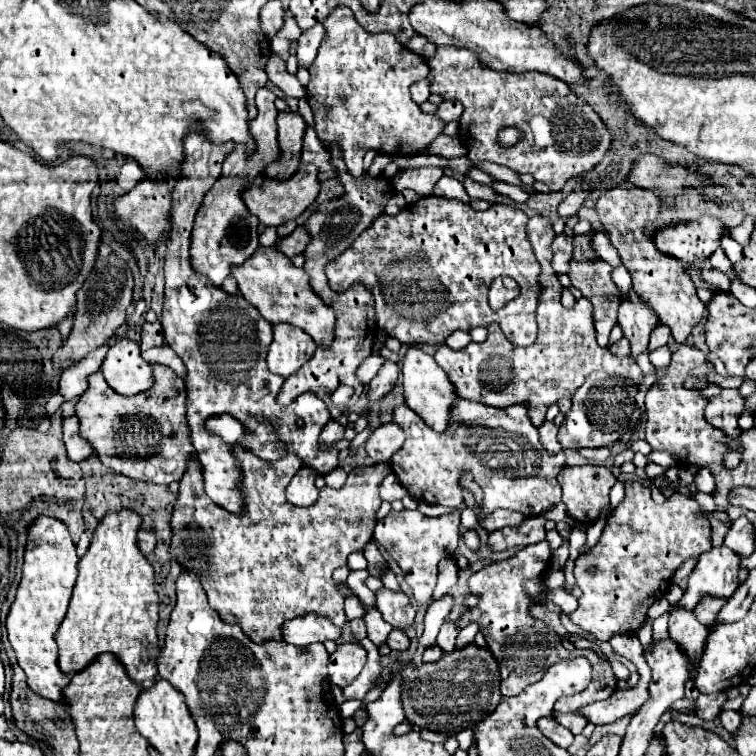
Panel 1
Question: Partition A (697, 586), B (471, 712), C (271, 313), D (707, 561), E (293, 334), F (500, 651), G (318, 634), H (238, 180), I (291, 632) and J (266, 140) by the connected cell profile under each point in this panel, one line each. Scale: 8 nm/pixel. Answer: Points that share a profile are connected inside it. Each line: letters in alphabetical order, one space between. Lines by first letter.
A D
B
C
E
F
G I
H J

